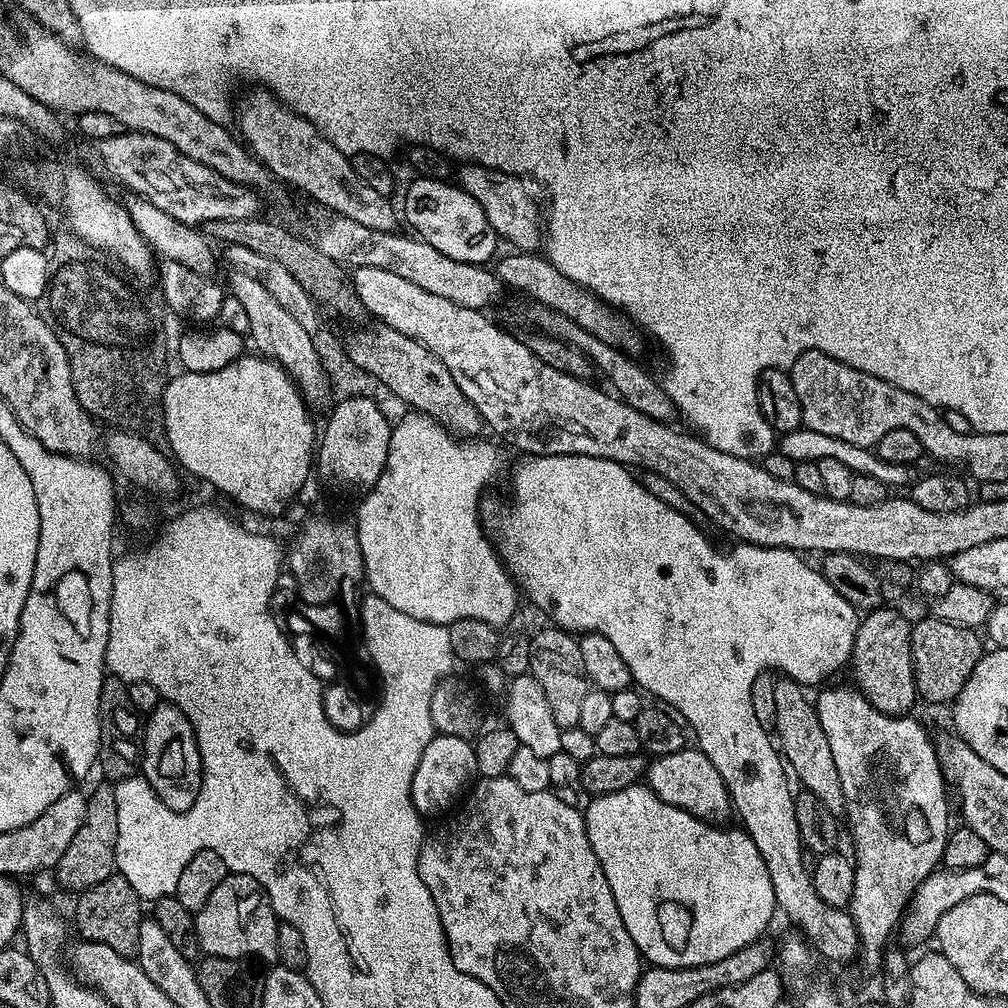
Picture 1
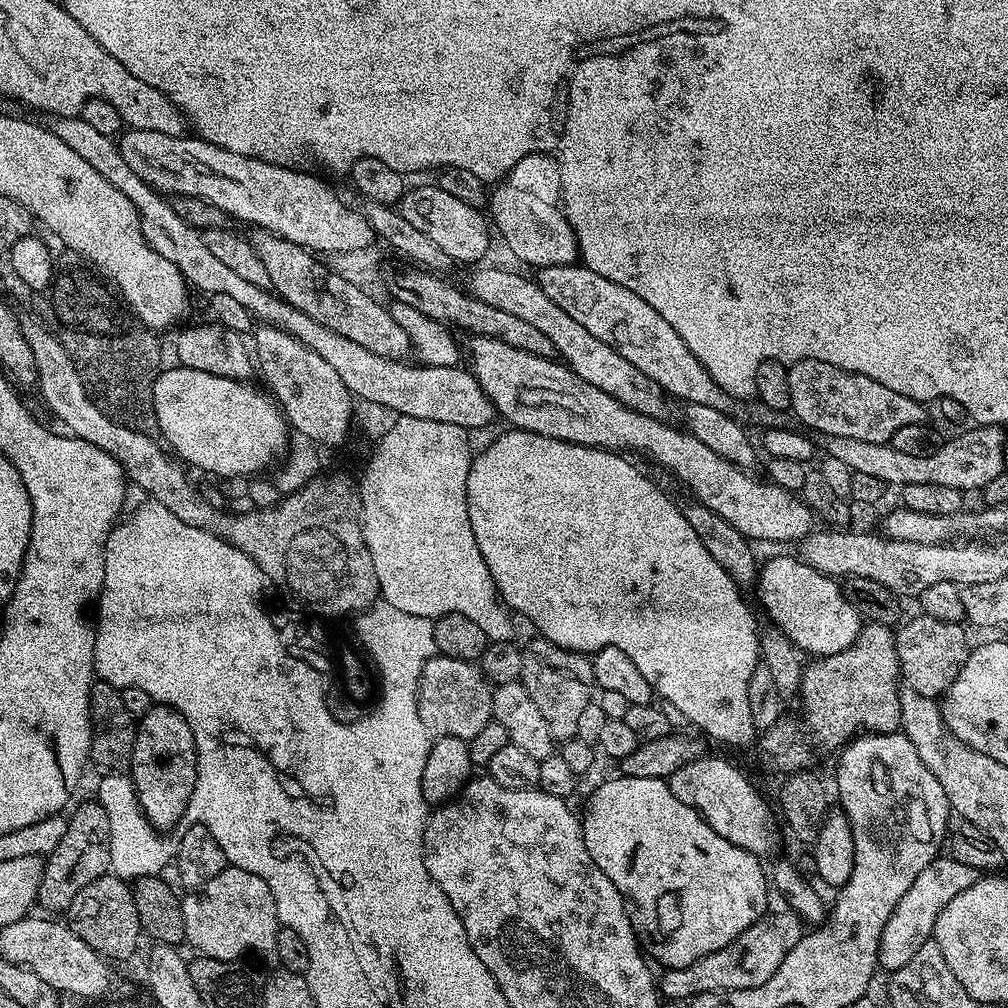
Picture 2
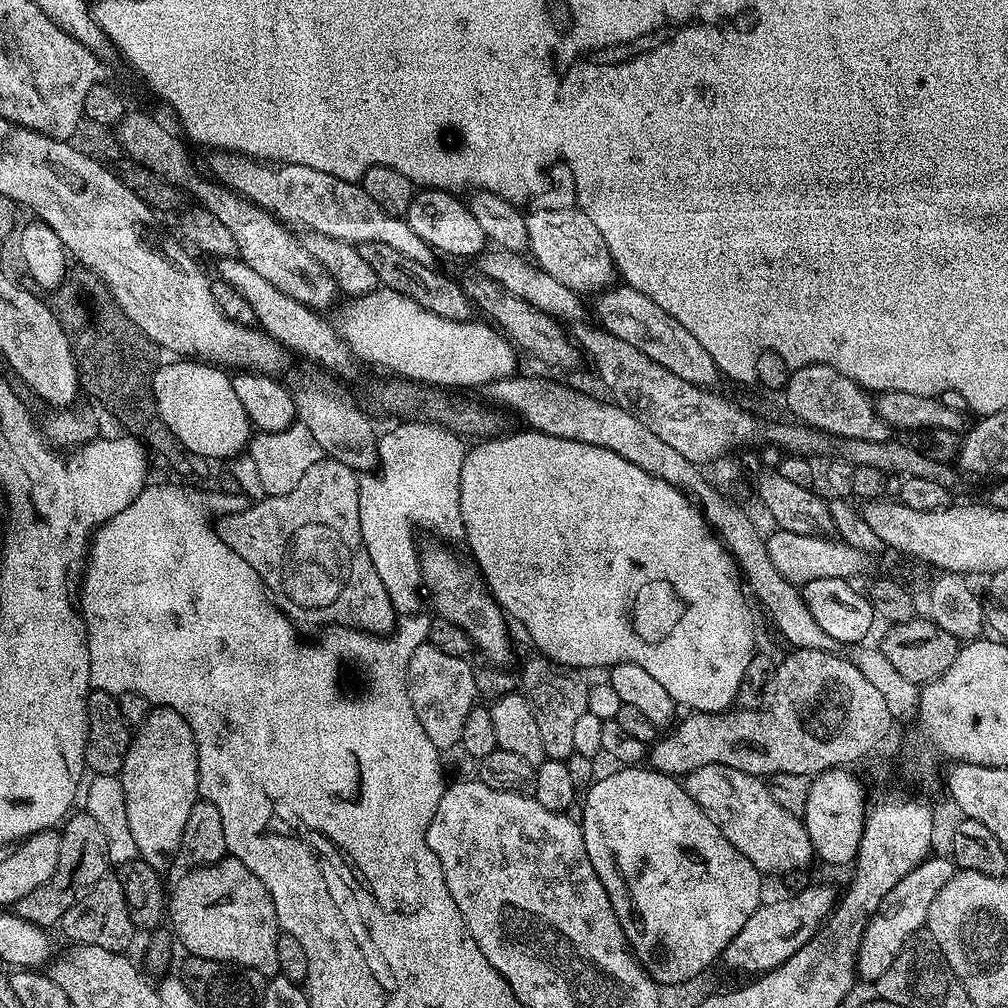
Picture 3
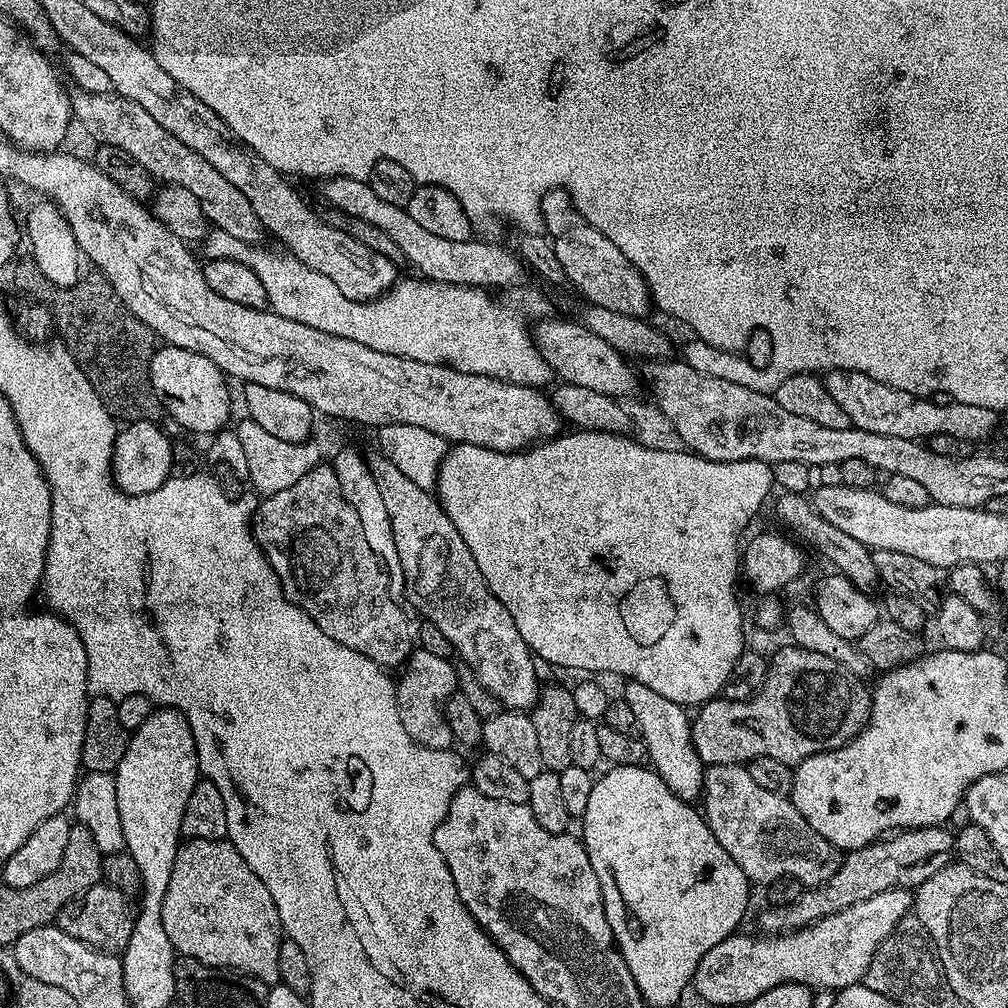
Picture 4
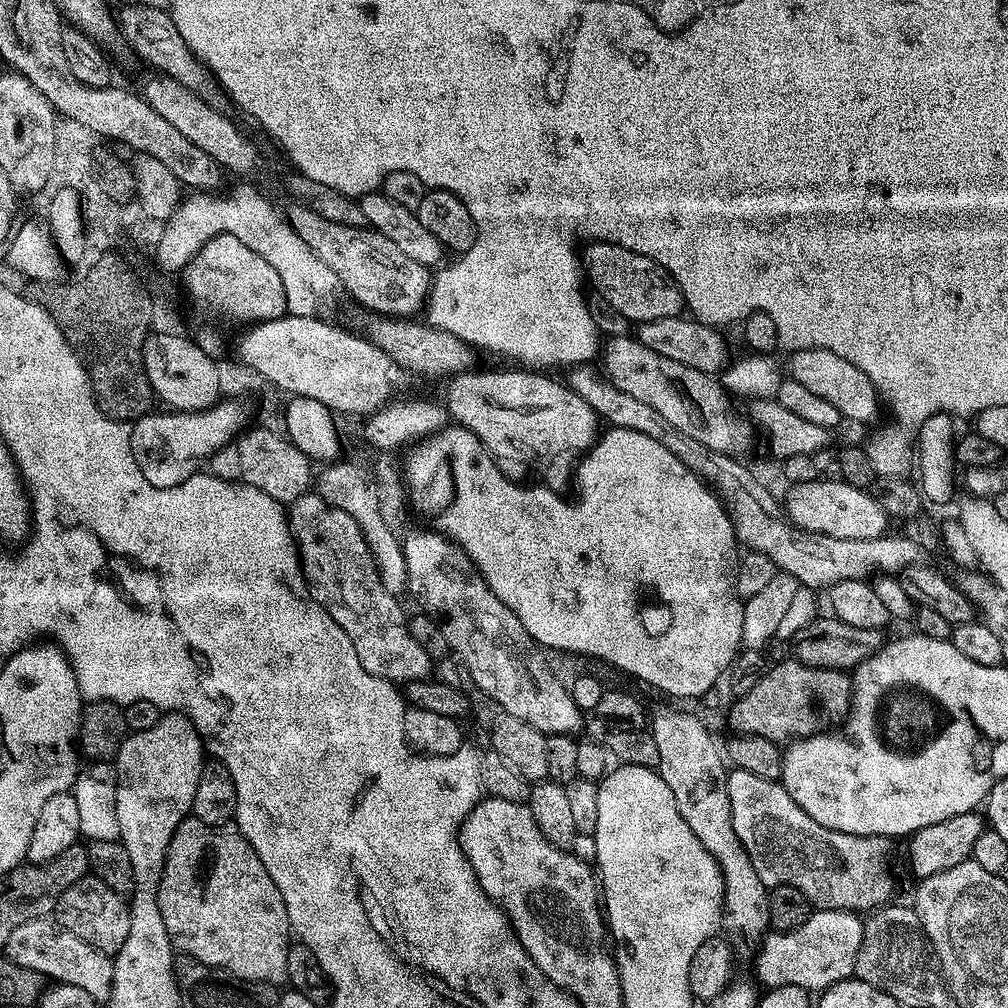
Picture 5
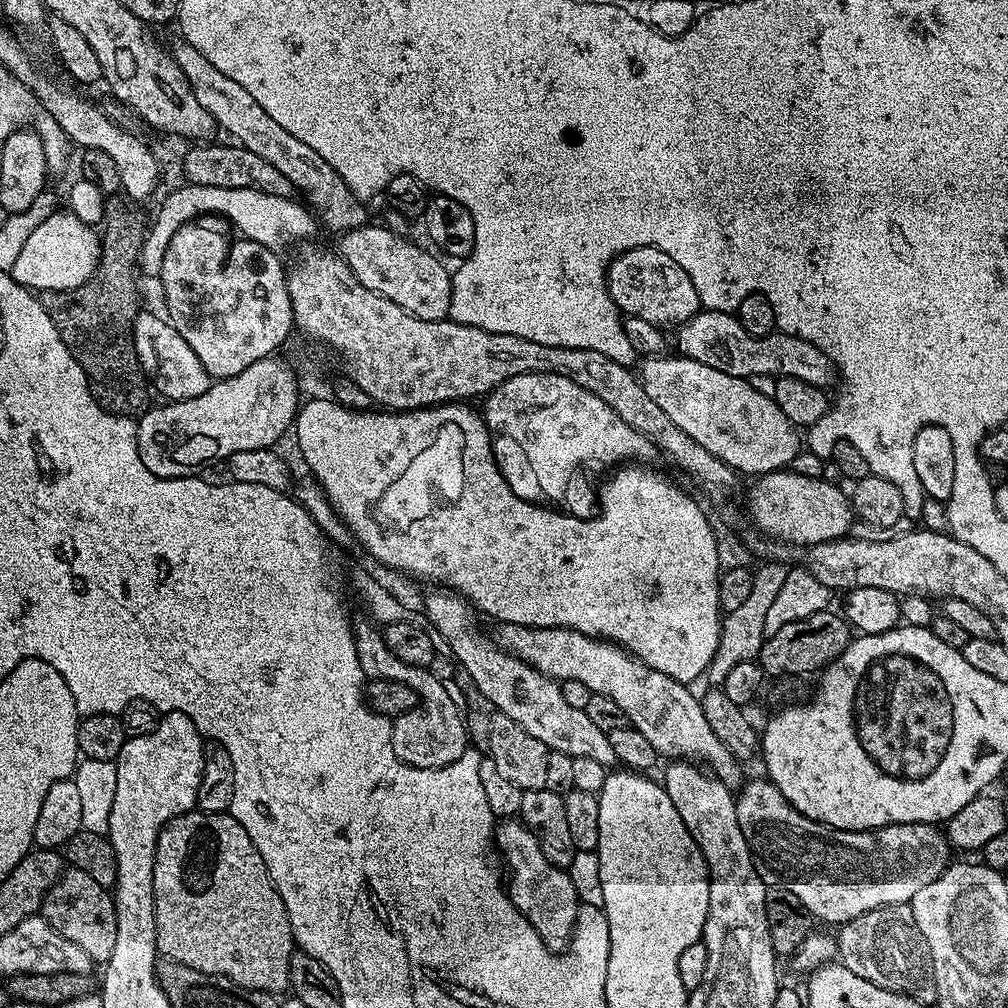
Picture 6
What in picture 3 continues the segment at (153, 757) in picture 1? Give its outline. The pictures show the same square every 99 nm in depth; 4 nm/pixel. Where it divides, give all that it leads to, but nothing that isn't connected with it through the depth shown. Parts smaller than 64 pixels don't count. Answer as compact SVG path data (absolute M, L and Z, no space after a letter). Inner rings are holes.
M167 706L153 707L151 714L134 732L132 745L126 754L126 762L118 773L126 798L126 818L130 821L130 832L134 834L134 844L139 859L150 866L164 870L171 865L175 855L180 851L182 830L186 830L186 818L194 810L200 786L200 767L196 739L182 714Z

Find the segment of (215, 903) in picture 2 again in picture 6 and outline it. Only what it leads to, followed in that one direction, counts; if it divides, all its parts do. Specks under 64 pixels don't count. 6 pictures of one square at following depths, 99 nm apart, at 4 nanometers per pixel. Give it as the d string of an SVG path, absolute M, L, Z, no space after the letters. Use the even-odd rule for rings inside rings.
M193 810L184 812L174 817L164 825L164 829L156 839L156 853L154 854L154 910L156 911L156 951L163 959L182 962L190 970L198 970L202 974L211 976L225 976L230 982L234 982L240 988L249 988L255 992L265 994L280 994L280 991L289 987L288 963L292 960L294 941L292 938L292 927L290 918L284 909L282 898L278 890L272 885L272 879L268 877L266 866L262 862L262 854L250 842L250 834L246 834L240 828L235 818L228 812L201 812Z

